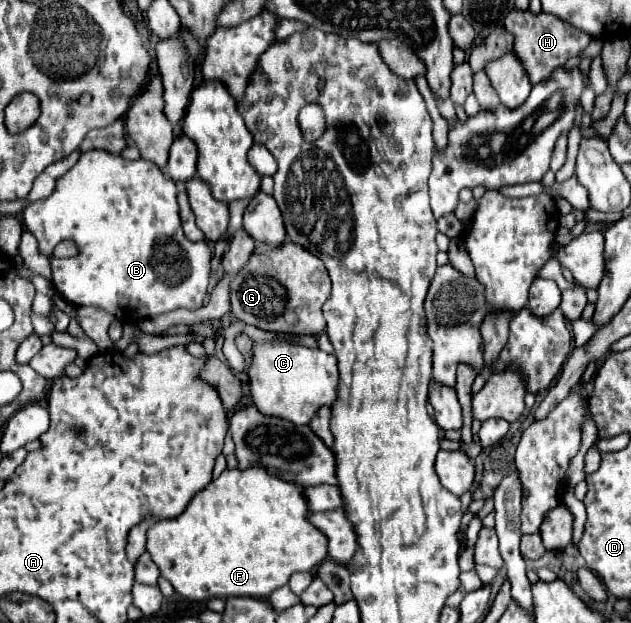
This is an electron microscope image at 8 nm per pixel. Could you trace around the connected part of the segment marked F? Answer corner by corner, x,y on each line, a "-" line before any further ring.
249,467
245,471
225,469
205,491
191,499
179,517
153,523
147,531
147,547
161,575
181,597
191,601
207,601
213,597
267,599
267,595
275,591
275,587
283,587
293,573
311,571
327,557
327,539
307,523
307,505
301,489
269,475
263,467

